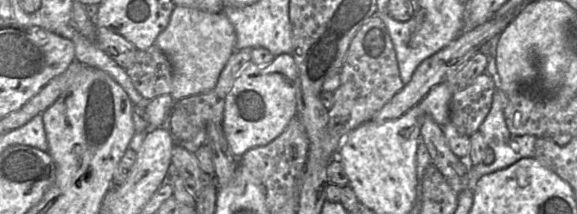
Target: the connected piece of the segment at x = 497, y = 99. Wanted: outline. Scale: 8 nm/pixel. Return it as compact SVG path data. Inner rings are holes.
M499 86L495 88L491 109L479 127L487 145L495 153L492 164L468 165L468 187L475 190L478 180L489 173L505 169L522 158L535 157L535 142L533 135L515 136L510 133L505 122L503 108L506 104L506 94Z

